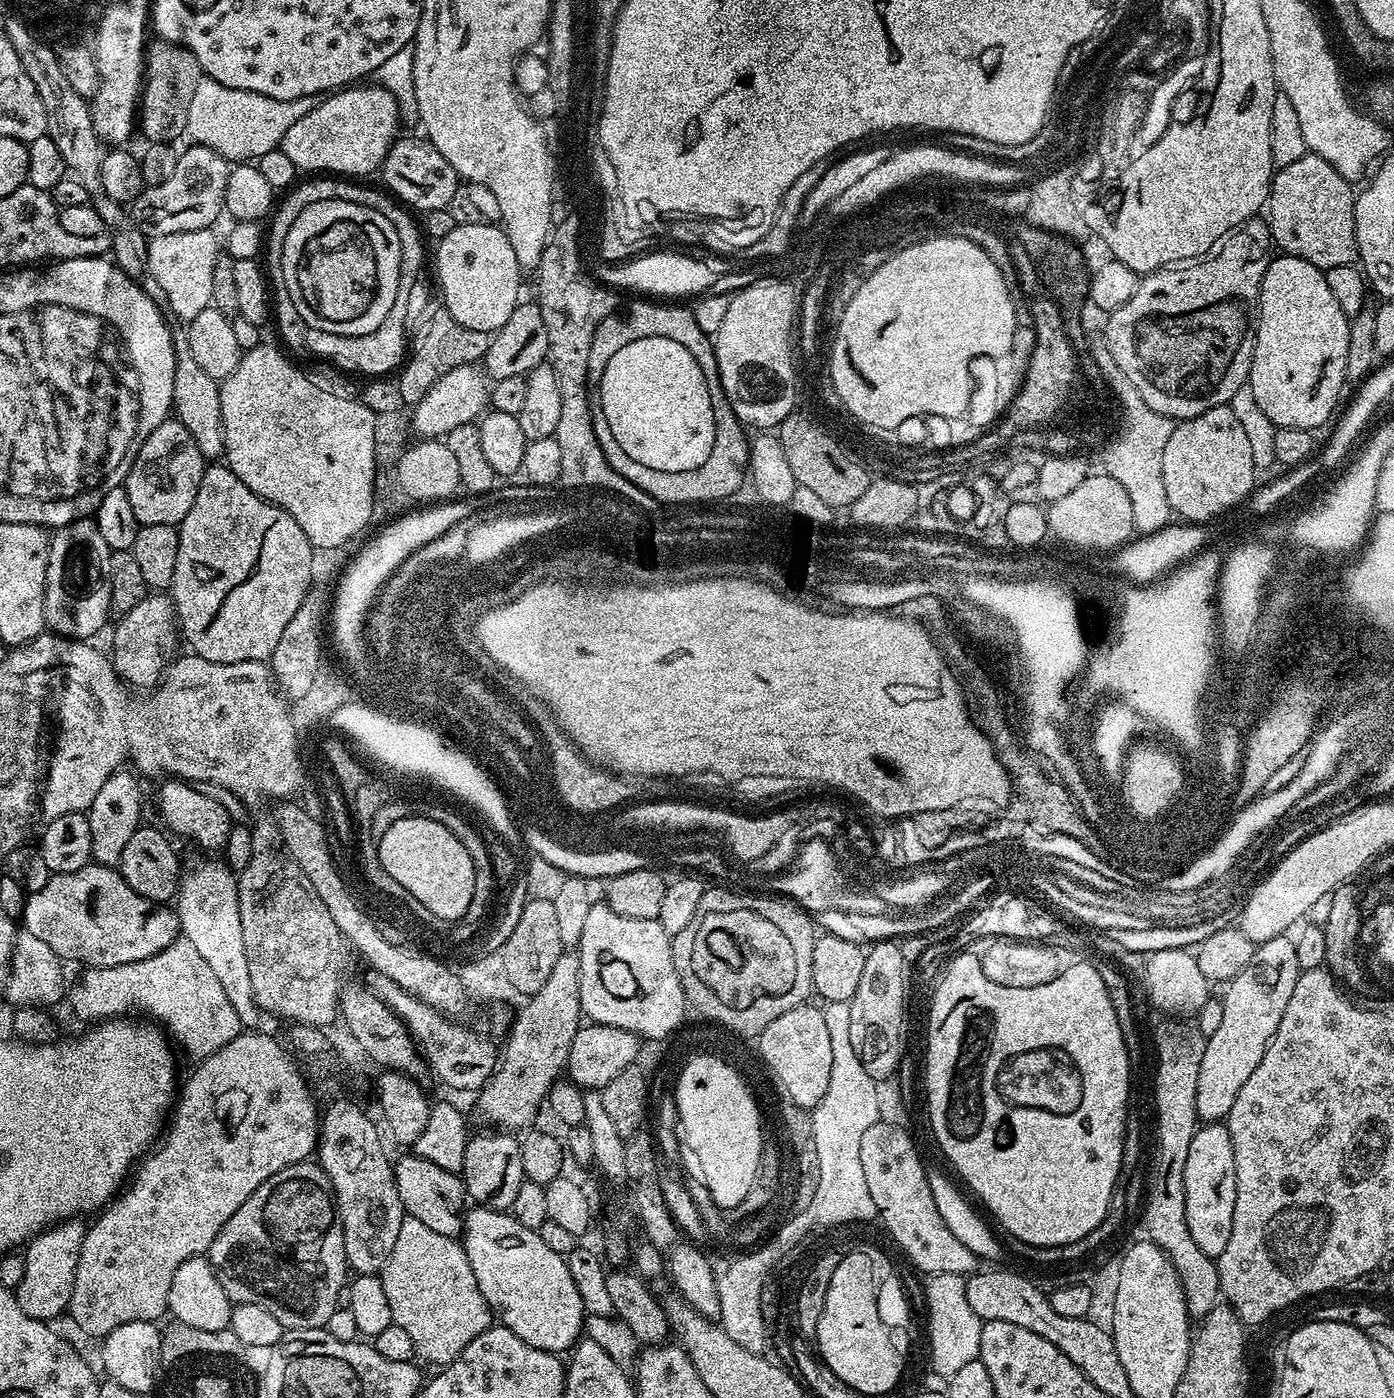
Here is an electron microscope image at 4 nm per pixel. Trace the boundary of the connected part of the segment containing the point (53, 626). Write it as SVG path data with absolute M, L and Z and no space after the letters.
M91 519L73 520L51 537L46 566L46 594L44 595L44 623L58 636L87 641L107 622L112 612L110 602L110 558L113 551L106 546L106 538L98 534Z

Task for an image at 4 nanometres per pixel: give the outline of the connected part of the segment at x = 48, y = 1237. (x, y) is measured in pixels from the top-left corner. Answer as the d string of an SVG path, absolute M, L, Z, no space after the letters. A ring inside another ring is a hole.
M73 1218L53 1224L28 1241L22 1252L25 1273L14 1289L18 1306L22 1306L22 1314L30 1314L30 1318L47 1322L67 1313L74 1286L74 1270L86 1233L85 1225L80 1225L80 1222Z

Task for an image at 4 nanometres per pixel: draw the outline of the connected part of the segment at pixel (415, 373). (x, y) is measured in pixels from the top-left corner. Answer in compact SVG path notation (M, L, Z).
M437 308L437 312L417 332L415 329L410 340L410 351L399 369L398 383L405 405L408 406L415 406L436 382L450 374L450 370L483 361L490 343L489 333L470 330L470 326L462 326L462 322L458 322L458 318L454 318L447 308Z

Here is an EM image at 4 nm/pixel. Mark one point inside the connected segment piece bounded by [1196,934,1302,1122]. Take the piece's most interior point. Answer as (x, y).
(1253, 1004)

